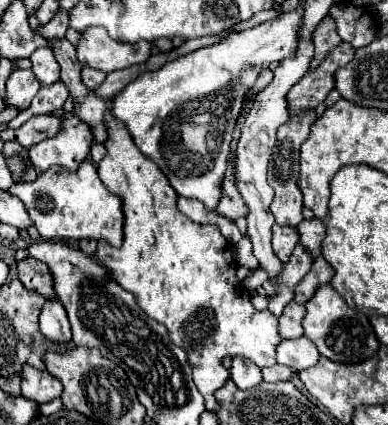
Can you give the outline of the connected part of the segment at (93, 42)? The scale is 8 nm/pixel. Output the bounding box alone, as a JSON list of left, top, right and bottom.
[76,27,152,73]

